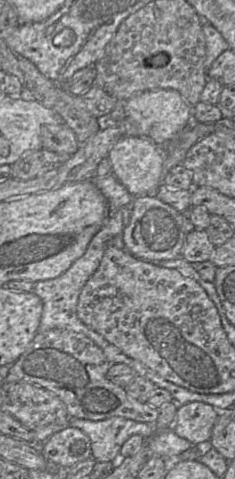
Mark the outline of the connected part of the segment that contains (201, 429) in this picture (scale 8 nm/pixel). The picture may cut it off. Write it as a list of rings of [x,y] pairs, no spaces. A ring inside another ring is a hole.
[[[193,401],[178,405],[171,429],[194,445],[210,441],[219,412],[211,405]]]

